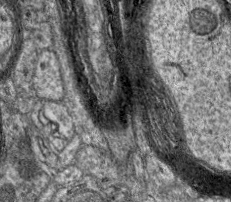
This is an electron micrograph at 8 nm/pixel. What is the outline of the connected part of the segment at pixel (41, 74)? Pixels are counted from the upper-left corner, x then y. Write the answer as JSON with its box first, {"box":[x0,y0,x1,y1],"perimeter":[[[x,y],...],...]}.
{"box":[32,49,64,101],"perimeter":[[[52,49],[39,52],[32,86],[40,99],[62,101],[64,86],[57,55]]]}

